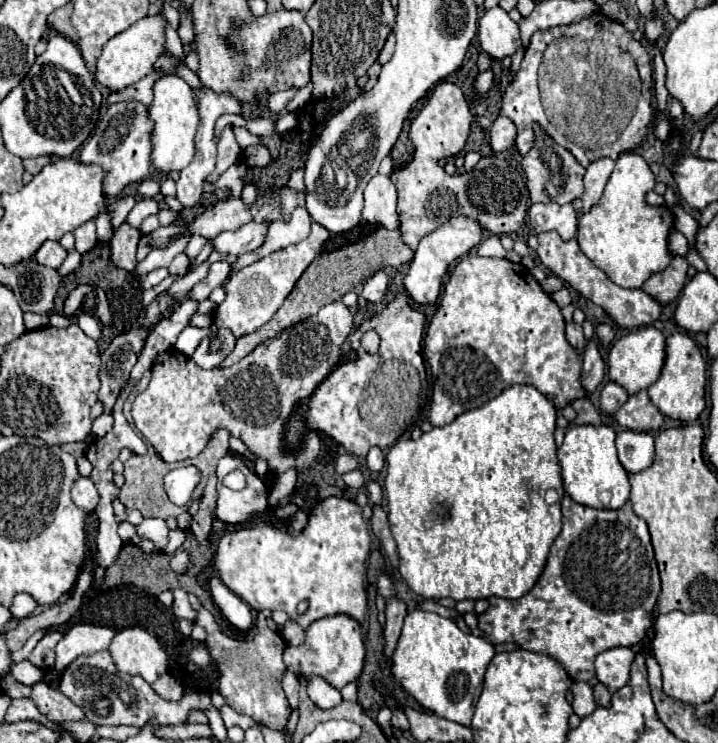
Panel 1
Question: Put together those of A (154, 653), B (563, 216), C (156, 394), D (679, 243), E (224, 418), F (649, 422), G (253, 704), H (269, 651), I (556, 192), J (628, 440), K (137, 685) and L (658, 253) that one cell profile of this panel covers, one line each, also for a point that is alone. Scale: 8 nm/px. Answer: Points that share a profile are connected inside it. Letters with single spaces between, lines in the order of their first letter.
A
B
C E
D
F
G H
I
J
K
L

